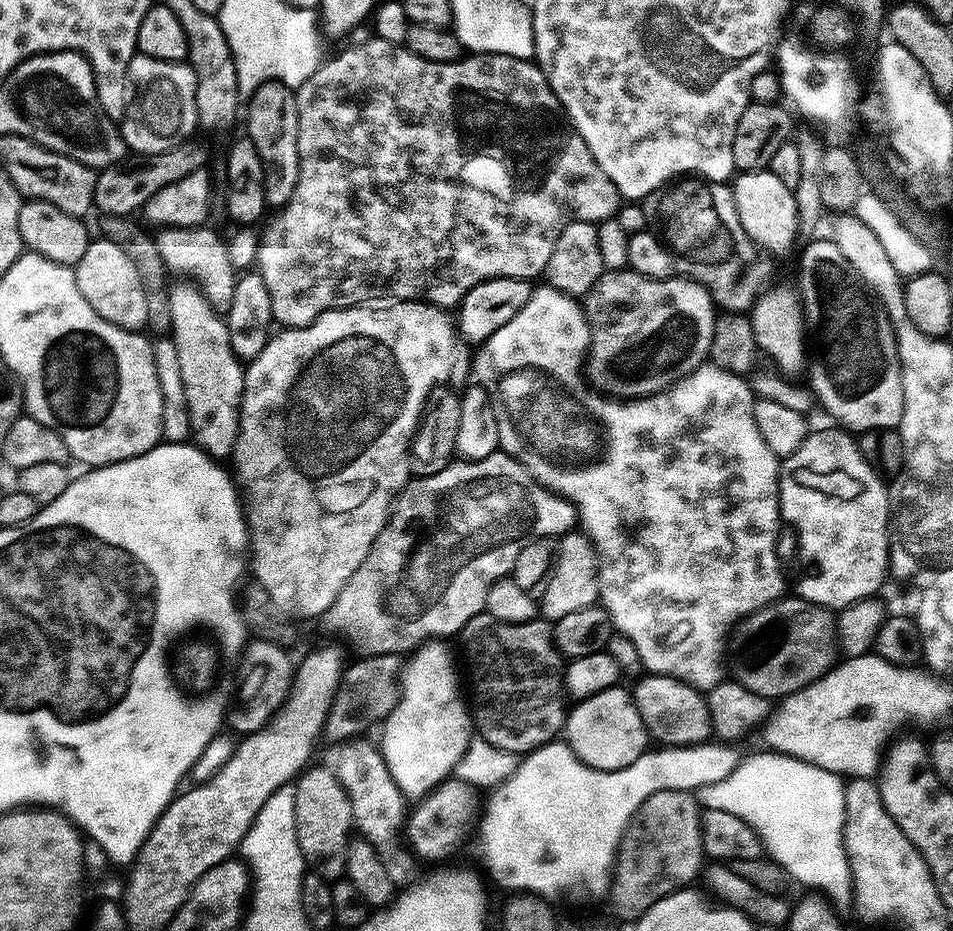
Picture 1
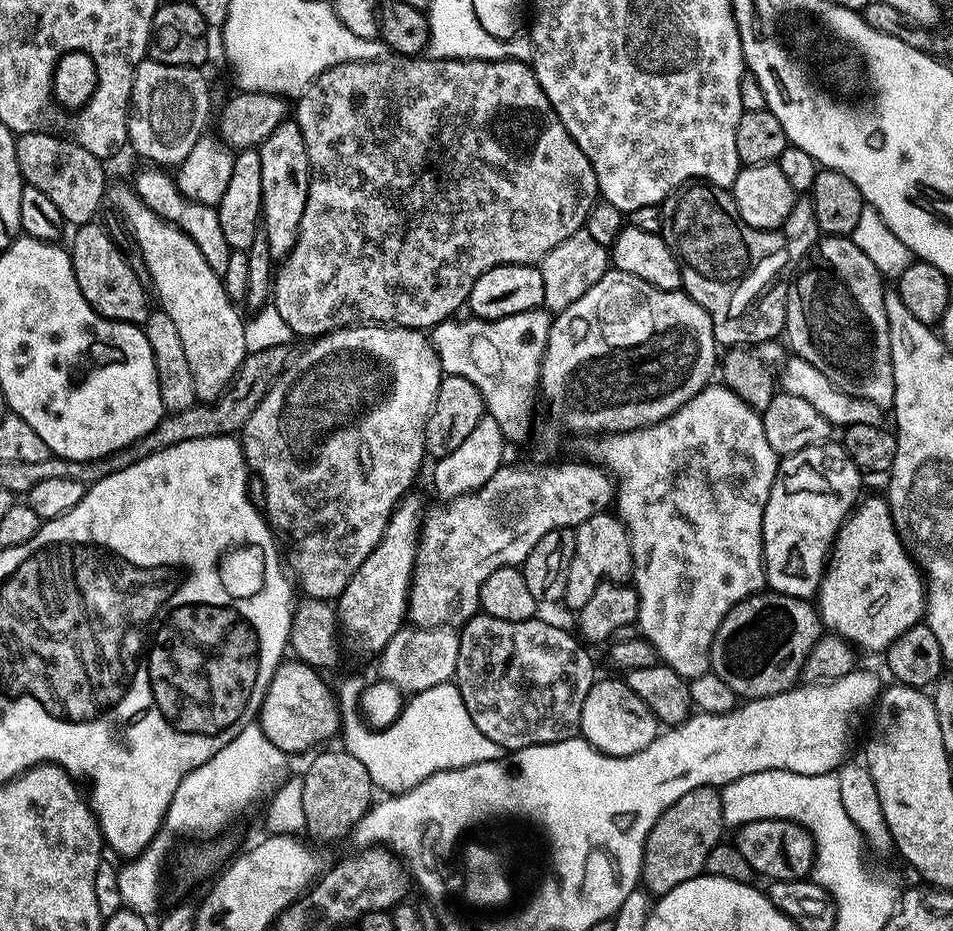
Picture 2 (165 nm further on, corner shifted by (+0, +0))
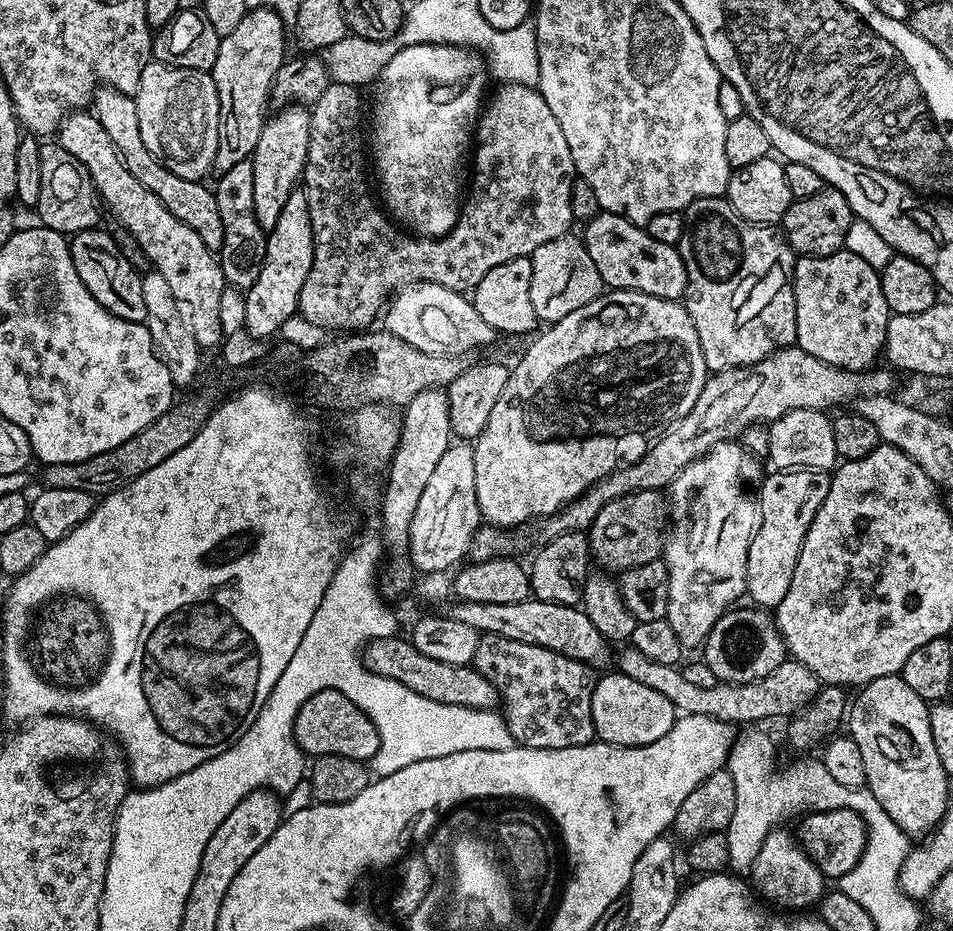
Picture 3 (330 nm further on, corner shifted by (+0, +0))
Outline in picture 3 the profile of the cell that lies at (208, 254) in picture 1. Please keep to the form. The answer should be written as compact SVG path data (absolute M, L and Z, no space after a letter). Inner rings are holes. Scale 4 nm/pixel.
M107 86L97 87L93 92L90 104L91 111L98 118L102 130L106 130L106 135L110 137L110 142L114 142L114 150L122 158L126 170L146 186L160 201L178 222L186 222L202 242L214 253L219 253L224 241L224 231L222 230L222 214L218 214L218 202L215 191L211 187L207 188L207 183L182 178L174 174L164 165L161 160L155 160L146 150L146 142L142 142L142 130L138 130L138 106L135 99L125 92L119 92Z

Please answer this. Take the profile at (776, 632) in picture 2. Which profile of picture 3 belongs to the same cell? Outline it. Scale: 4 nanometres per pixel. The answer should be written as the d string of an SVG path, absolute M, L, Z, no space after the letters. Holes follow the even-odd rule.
M733 606L723 612L702 645L702 662L710 666L717 681L726 684L745 684L766 678L766 674L770 674L770 670L774 670L774 666L778 666L789 655L771 611L759 606L740 607Z

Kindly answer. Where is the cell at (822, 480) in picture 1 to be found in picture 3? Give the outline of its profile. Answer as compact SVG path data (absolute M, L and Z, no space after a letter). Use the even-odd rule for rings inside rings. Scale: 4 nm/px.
M798 468L795 470L776 470L773 476L765 475L758 493L758 523L752 534L750 550L746 558L746 596L753 605L765 610L774 610L786 598L786 590L790 590L790 578L794 578L794 566L798 562L798 554L802 550L802 542L806 538L806 530L828 493L829 473L824 470Z

